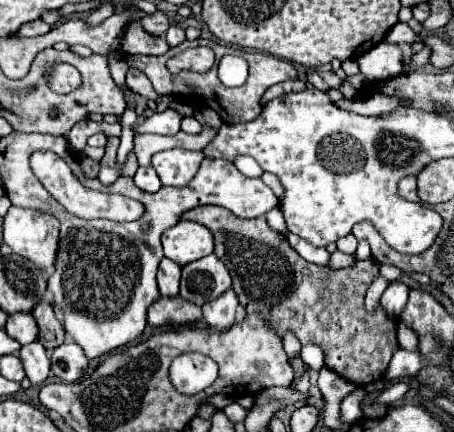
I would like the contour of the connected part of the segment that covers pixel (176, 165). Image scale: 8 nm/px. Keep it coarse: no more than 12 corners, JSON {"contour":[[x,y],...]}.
{"contour":[[165,150],[151,166],[163,186],[187,186],[203,152]]}

